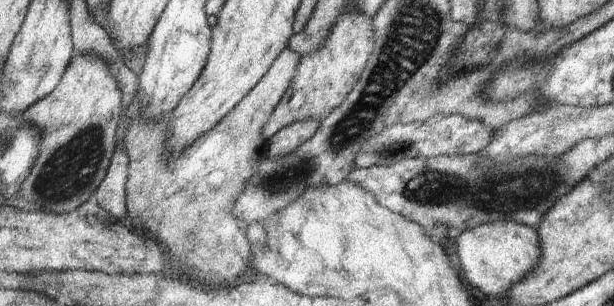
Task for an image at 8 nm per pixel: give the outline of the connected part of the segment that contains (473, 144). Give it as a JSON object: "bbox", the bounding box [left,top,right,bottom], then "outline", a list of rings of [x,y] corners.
{"bbox":[355,115,494,168],"outline":[[[464,115],[434,117],[426,123],[400,124],[386,127],[382,133],[370,137],[360,155],[356,157],[355,168],[374,166],[392,167],[406,159],[430,159],[438,156],[474,155],[486,149],[494,139],[494,128],[484,125],[478,119],[468,119]]]}

